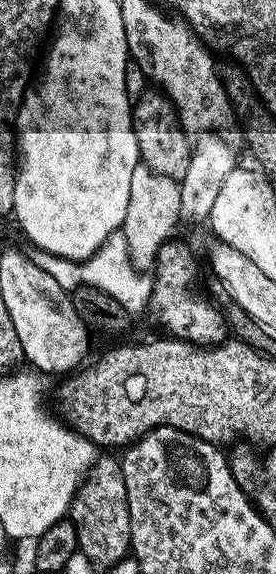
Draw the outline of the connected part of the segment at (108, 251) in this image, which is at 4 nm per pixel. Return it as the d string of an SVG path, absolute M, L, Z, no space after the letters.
M120 230L113 232L87 260L81 262L62 259L58 255L48 254L38 249L33 249L30 257L40 270L51 274L52 278L64 289L73 290L79 288L81 284L92 286L96 290L104 290L108 298L116 298L116 302L120 302L120 306L124 306L124 310L128 313L137 314L137 312L147 311L150 295L154 292L154 282L145 271L138 271L132 264L128 244Z

